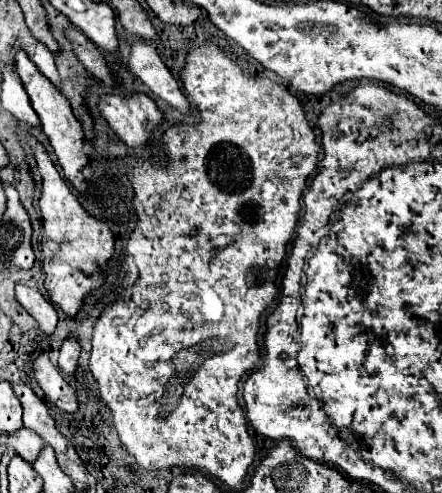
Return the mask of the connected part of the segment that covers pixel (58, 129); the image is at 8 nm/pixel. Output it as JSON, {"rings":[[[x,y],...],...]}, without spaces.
{"rings":[[[18,51],[16,53],[16,71],[18,71],[18,77],[32,101],[32,107],[34,111],[38,113],[40,121],[42,121],[42,131],[44,135],[50,139],[50,145],[54,147],[54,153],[56,153],[56,159],[66,175],[66,179],[74,185],[74,189],[78,193],[84,193],[88,189],[88,183],[82,175],[82,169],[84,165],[88,163],[88,155],[84,153],[84,133],[82,133],[82,127],[80,123],[76,121],[72,109],[70,109],[70,103],[68,99],[36,69],[36,65],[28,59],[26,51]]]}

